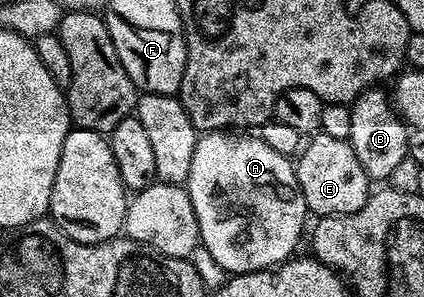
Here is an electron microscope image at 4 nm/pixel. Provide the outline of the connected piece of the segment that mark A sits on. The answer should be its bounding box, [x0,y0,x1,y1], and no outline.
[187,130,307,273]

